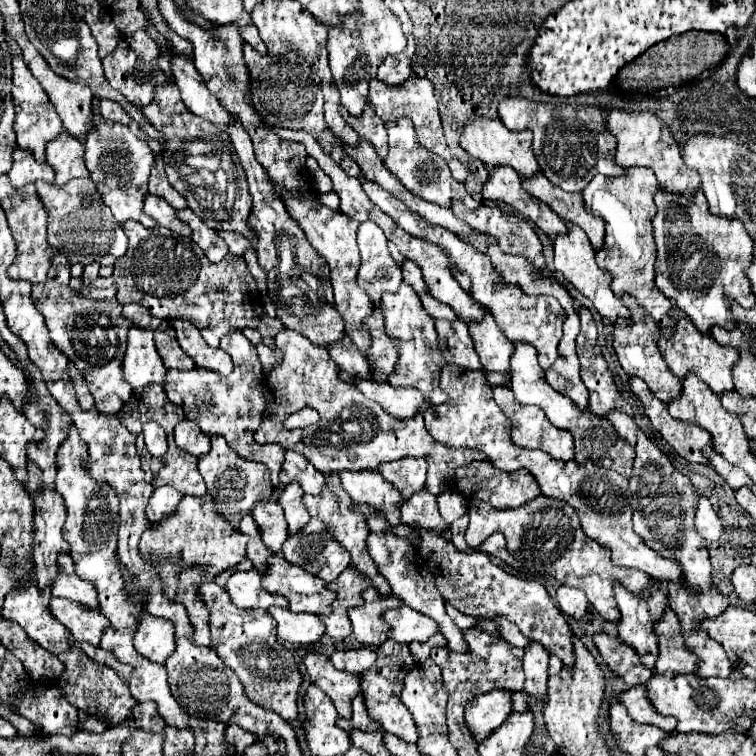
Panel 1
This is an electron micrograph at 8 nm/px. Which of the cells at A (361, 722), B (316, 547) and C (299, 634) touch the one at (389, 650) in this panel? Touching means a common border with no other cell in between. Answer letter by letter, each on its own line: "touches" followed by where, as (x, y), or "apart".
A: touches (368, 713)
B: apart
C: apart

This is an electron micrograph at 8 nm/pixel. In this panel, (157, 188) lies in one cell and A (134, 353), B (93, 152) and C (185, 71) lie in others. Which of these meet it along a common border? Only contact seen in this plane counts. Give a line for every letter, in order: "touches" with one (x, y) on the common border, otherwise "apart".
A: apart
B: touches (147, 183)
C: apart

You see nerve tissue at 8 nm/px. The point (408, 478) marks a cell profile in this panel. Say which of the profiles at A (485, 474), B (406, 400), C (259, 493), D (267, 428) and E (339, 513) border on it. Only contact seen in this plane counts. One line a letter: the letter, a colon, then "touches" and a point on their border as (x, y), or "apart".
A: apart
B: apart
C: apart
D: touches (413, 457)
E: apart

